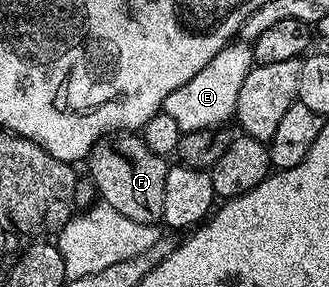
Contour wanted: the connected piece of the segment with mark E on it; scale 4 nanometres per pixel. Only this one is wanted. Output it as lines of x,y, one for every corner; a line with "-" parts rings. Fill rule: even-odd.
236,39
225,45
220,55
215,55
198,74
168,95
163,112
172,116
183,133
188,131
219,128
234,117
237,96
241,84
248,79
248,73
256,65
254,47
251,42

